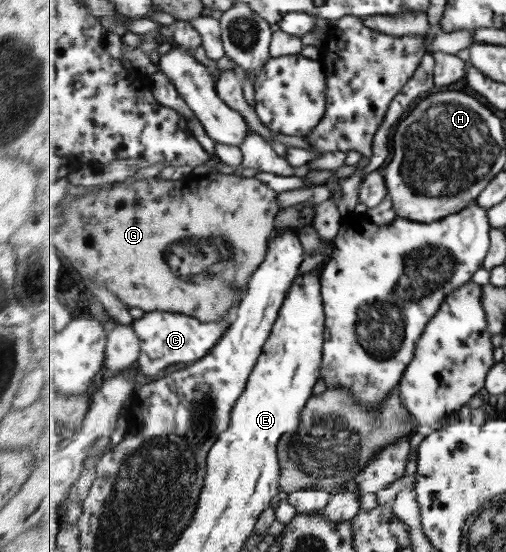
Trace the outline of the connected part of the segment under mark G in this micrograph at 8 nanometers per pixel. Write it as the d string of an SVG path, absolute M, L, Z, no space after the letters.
M213 172L205 177L198 178L190 174L184 178L179 180L171 179L166 180L161 177L149 177L146 179L139 179L137 182L122 182L115 183L111 185L104 185L102 188L91 188L89 192L83 196L75 196L72 194L71 188L66 185L63 188L61 193L61 197L59 199L60 204L62 205L63 218L65 218L65 223L63 223L63 228L60 228L57 232L57 236L55 238L56 241L56 253L62 255L66 262L70 265L71 268L75 269L83 278L85 278L84 282L87 279L93 279L97 281L100 285L103 285L105 288L112 290L127 306L130 308L142 308L145 313L152 313L157 311L163 312L171 312L175 314L185 314L190 315L193 318L198 318L201 322L221 322L224 318L228 318L231 312L231 318L234 317L234 313L232 312L232 308L234 306L238 306L242 303L244 299L245 292L249 289L249 280L252 275L259 269L259 266L263 265L263 262L266 261L267 254L269 253L269 242L270 238L275 234L275 220L278 218L278 214L281 212L279 209L279 191L275 191L271 189L271 187L263 180L259 180L255 177L244 177L243 174L235 175L235 174L221 174Z

